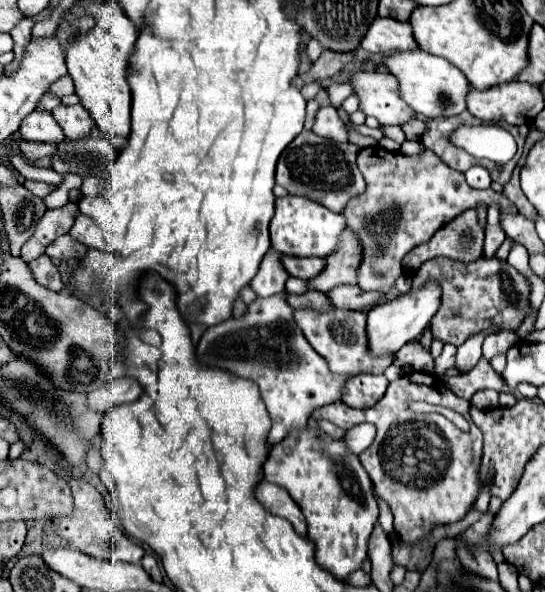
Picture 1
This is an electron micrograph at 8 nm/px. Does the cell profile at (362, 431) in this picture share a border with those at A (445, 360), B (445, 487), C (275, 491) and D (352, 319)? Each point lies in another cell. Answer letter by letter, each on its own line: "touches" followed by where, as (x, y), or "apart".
A: apart
B: touches (375, 435)
C: apart
D: apart

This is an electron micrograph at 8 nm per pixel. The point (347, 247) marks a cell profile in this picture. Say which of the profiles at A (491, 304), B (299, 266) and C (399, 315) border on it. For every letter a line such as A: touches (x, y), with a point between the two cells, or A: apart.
A: apart
B: touches (321, 271)
C: apart

